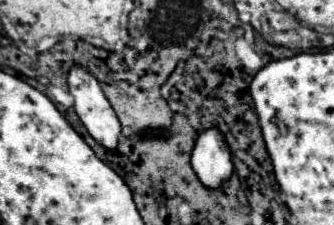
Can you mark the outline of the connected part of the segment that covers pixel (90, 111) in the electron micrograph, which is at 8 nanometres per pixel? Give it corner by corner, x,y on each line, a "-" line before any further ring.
73,66
69,70
69,92
75,98
75,112
87,132
105,148
113,150
119,142
121,124
105,98
97,78
89,74
83,66

